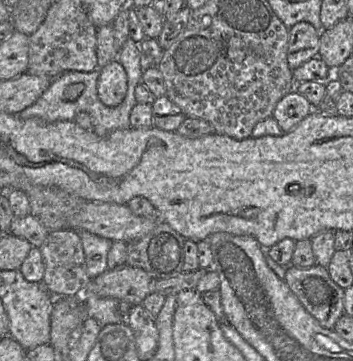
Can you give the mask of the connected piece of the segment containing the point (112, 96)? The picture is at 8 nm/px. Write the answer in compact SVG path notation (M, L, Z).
M116 59L105 65L97 83L98 97L107 106L117 106L125 98L128 77L123 65Z

